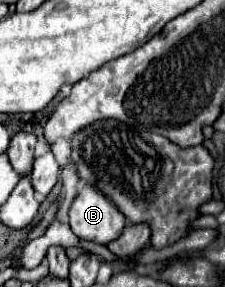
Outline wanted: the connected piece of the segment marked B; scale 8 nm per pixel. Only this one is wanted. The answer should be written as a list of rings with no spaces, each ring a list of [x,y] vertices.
[[[85,183],[75,195],[69,217],[71,229],[77,237],[99,245],[107,245],[109,241],[117,239],[127,225],[127,219],[117,205],[91,183]]]

